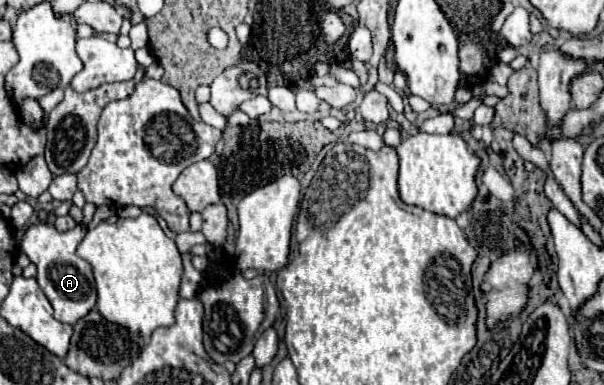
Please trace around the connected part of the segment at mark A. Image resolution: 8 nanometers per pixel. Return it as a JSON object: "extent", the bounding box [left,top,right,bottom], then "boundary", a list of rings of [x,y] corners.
{"extent":[21,221,97,325],"boundary":[[[37,221],[23,231],[21,251],[35,263],[37,267],[37,283],[47,295],[49,303],[55,309],[55,319],[61,323],[75,325],[81,317],[85,317],[97,303],[97,289],[91,265],[77,255],[77,245],[85,237],[85,227],[77,225],[65,233],[57,231],[53,225],[45,221]]]}

